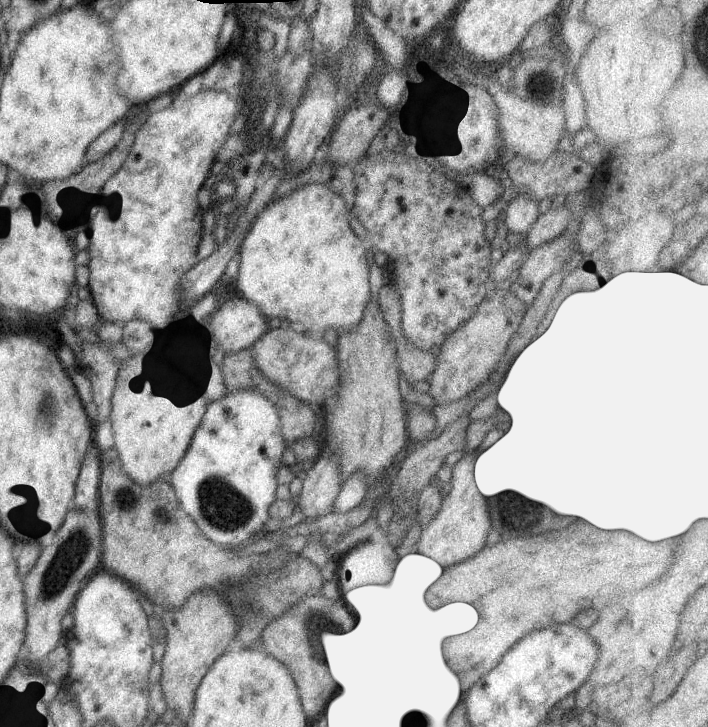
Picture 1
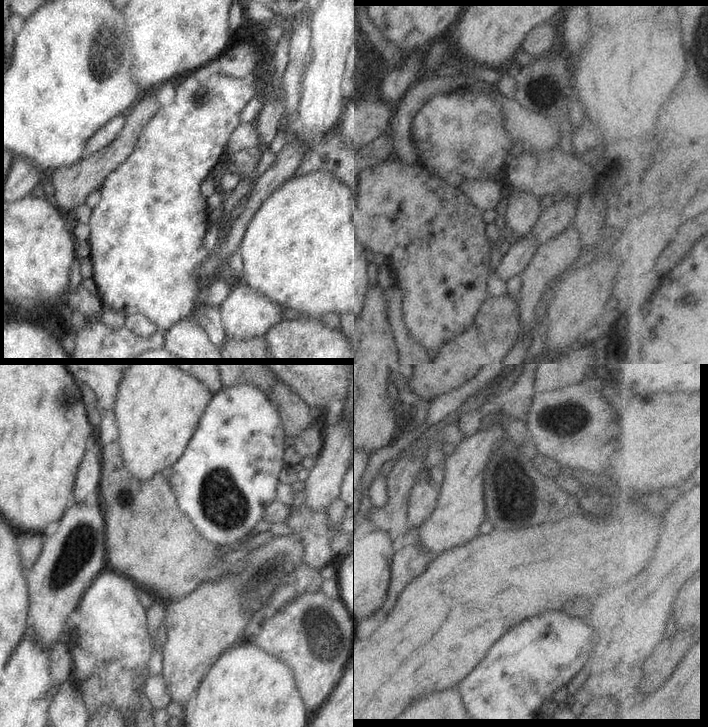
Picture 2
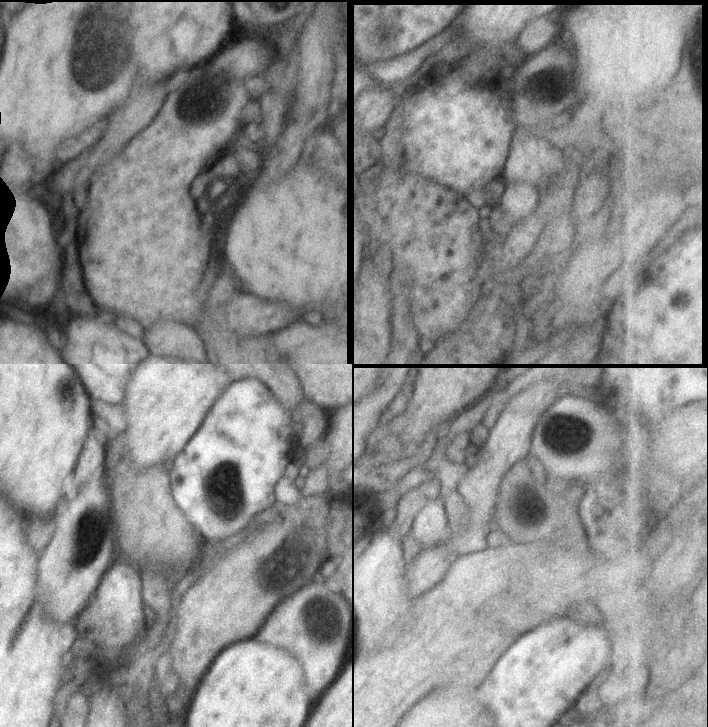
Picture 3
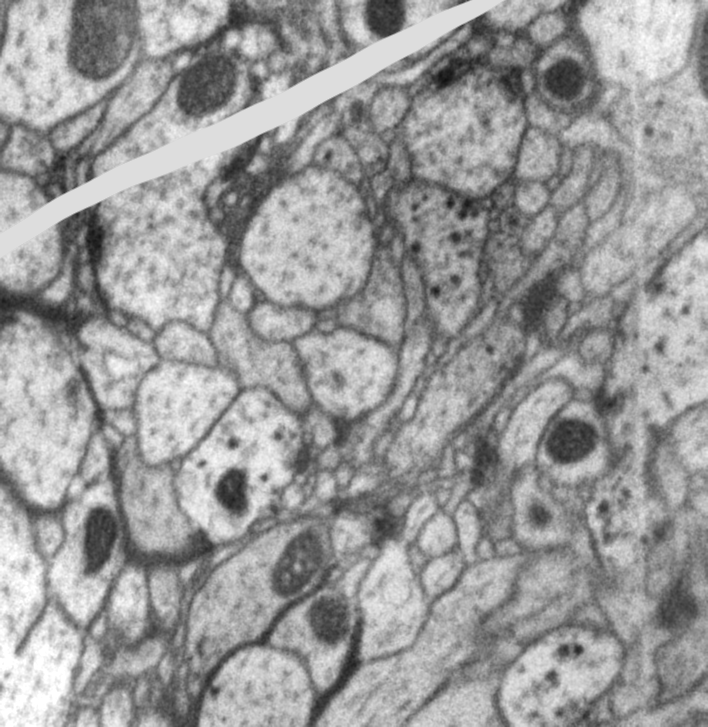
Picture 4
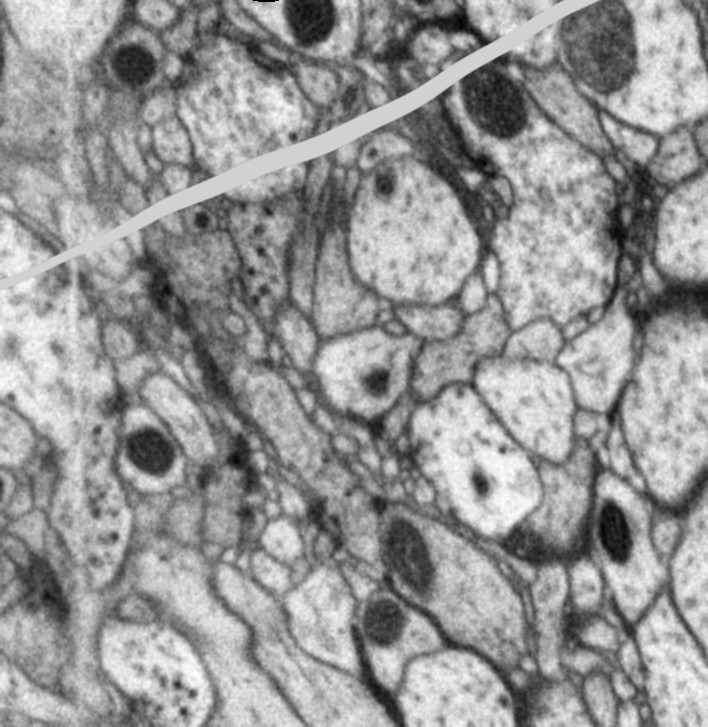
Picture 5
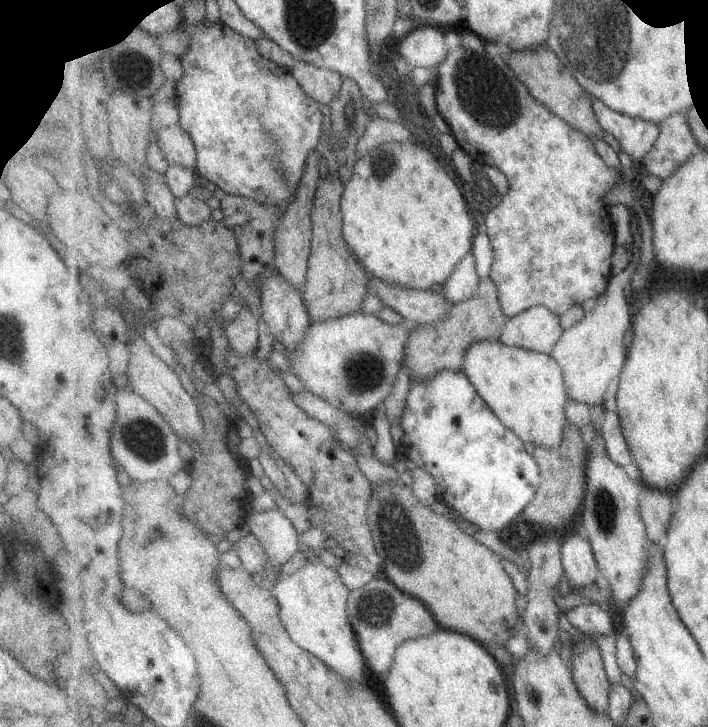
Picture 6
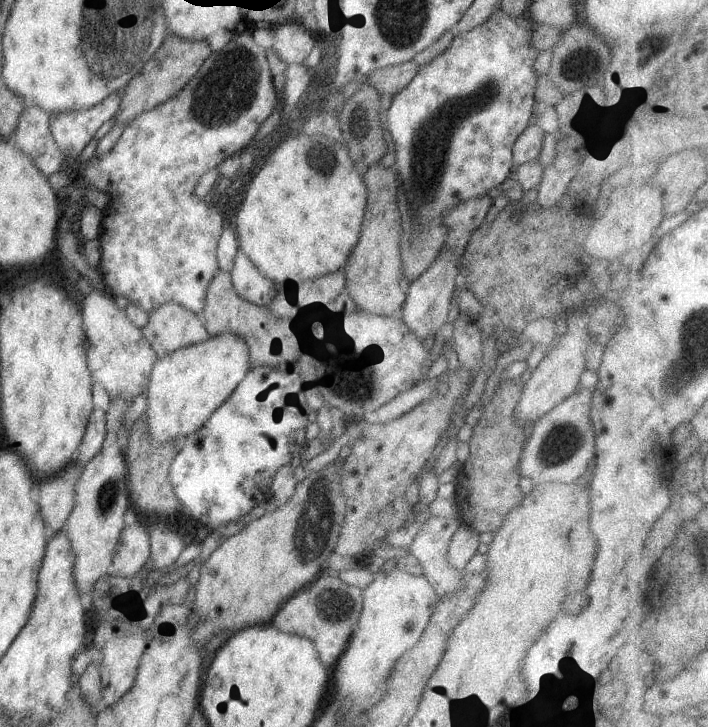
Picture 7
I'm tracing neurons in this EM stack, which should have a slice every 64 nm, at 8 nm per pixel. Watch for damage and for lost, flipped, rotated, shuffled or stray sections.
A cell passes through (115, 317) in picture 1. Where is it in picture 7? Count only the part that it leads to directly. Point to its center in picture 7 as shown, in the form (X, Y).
(159, 243)

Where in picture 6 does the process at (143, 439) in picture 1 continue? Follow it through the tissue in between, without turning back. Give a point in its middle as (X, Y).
(524, 389)

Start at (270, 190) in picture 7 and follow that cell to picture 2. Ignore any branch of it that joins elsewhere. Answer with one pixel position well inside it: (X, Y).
(304, 252)

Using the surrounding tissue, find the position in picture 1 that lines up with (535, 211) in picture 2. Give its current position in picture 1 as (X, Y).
(536, 205)

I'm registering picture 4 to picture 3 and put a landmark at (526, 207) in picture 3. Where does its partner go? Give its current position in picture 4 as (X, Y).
(536, 209)

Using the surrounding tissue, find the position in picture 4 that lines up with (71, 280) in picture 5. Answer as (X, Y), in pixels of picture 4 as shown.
(645, 287)

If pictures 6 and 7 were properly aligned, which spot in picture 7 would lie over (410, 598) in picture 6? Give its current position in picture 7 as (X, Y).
(297, 598)

